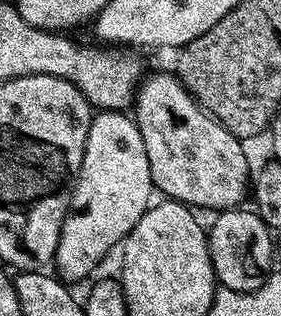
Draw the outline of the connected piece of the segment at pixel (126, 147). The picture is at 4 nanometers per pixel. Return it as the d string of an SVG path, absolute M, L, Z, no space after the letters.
M124 111L97 112L86 135L86 151L72 191L72 204L62 223L54 258L55 272L68 283L91 278L100 260L115 245L117 248L134 223L142 219L153 200L152 193L150 163L135 120Z

